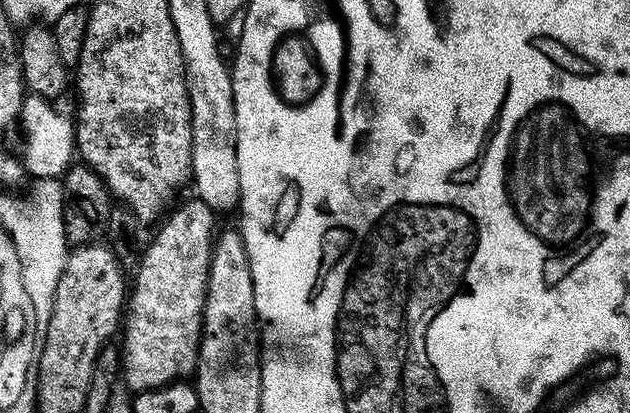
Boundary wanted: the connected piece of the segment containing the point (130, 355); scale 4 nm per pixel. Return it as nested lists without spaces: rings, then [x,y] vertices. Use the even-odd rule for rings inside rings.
[[[190,197],[182,207],[171,211],[168,212],[169,220],[158,229],[149,248],[148,245],[144,248],[135,271],[137,280],[134,283],[132,280],[131,294],[127,299],[127,314],[123,319],[125,347],[121,351],[120,370],[123,372],[123,383],[126,383],[124,386],[133,393],[176,383],[192,376],[197,370],[202,336],[201,318],[205,312],[205,294],[209,285],[209,266],[213,260],[218,216],[212,207],[196,197]]]

